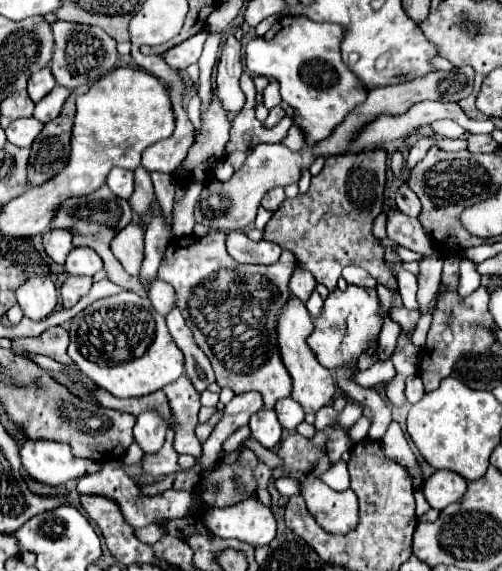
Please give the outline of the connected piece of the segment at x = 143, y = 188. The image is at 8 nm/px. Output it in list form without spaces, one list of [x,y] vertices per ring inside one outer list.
[[[139,165],[135,169],[135,193],[131,195],[129,203],[131,203],[133,211],[143,217],[149,211],[149,203],[153,199],[155,199],[155,193],[153,193],[153,185],[151,185],[149,171],[143,165]]]

